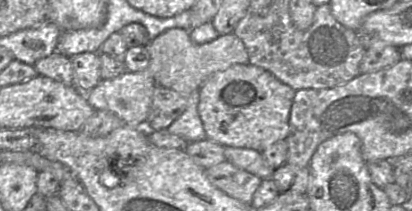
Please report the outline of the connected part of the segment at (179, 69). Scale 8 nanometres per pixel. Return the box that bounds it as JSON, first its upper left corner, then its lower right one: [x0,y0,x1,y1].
[147,29,249,98]

